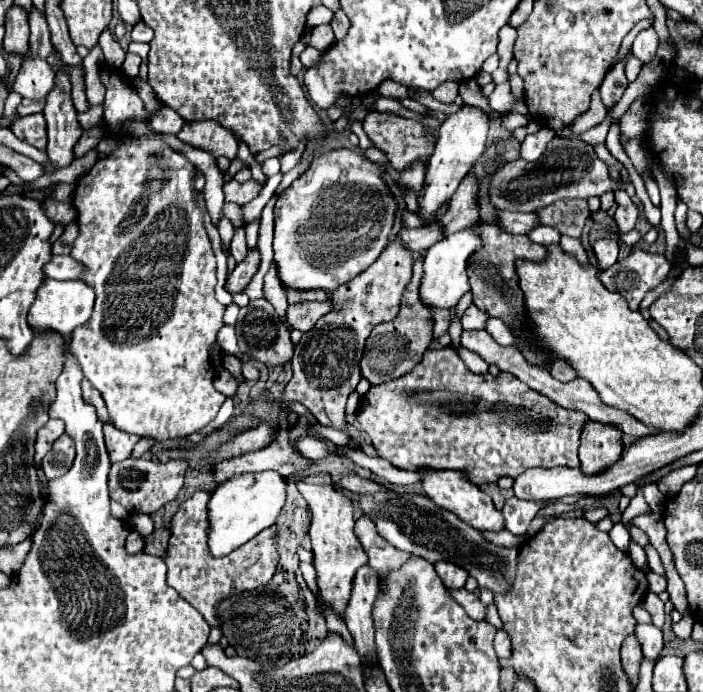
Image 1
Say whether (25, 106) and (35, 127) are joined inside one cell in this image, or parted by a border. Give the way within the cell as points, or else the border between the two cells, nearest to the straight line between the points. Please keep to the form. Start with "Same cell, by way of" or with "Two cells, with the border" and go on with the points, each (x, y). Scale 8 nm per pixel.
Two cells, with the border (14, 119), (25, 117), (26, 115), (33, 115), (34, 113), (43, 112)

